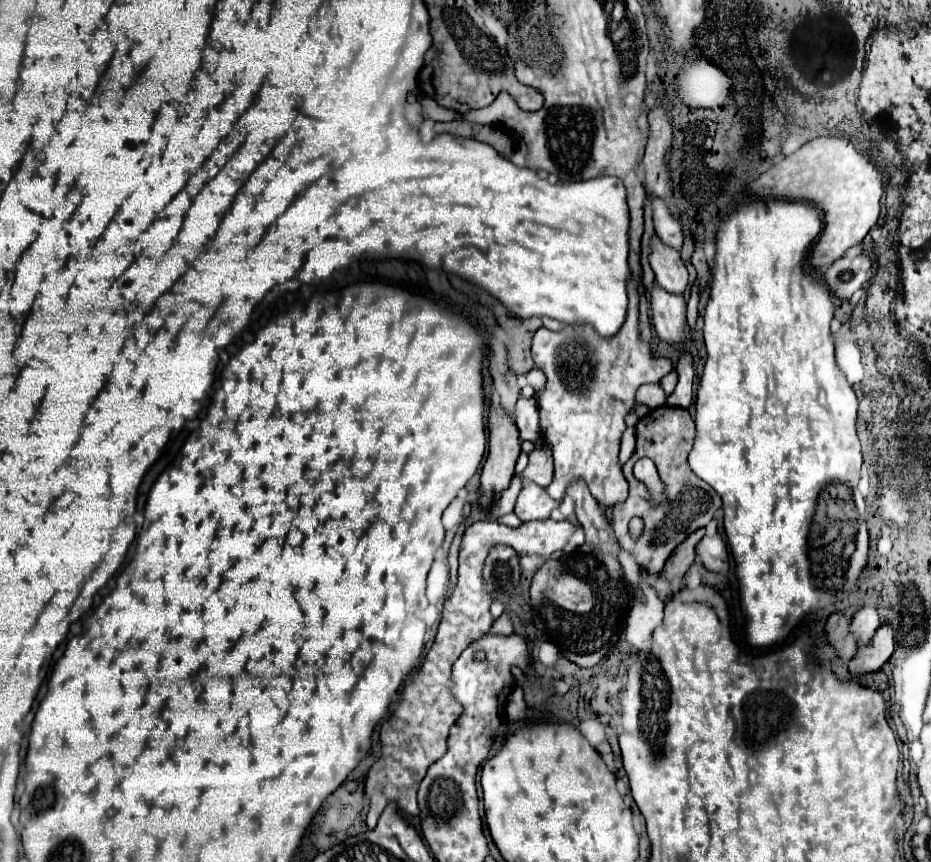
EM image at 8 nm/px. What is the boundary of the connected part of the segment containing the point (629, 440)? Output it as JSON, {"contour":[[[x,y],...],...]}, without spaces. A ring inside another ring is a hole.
{"contour":[[[627,428],[623,434],[623,440],[621,440],[621,454],[619,454],[621,464],[627,462],[627,458],[633,454],[633,450],[635,450],[635,430]]]}

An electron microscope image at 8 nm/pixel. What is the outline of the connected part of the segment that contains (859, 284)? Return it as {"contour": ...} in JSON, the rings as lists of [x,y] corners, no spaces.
{"contour":[[[869,254],[859,256],[843,256],[829,266],[825,272],[825,282],[829,290],[833,290],[839,298],[851,298],[857,290],[863,288],[875,274],[873,258]]]}

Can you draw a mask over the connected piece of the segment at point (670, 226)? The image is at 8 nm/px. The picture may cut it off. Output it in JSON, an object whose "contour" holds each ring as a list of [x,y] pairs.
{"contour":[[[659,198],[653,200],[653,222],[655,222],[655,232],[661,238],[661,242],[667,242],[667,246],[671,246],[675,250],[681,250],[681,244],[683,244],[681,226],[669,214],[665,202],[659,200]]]}

